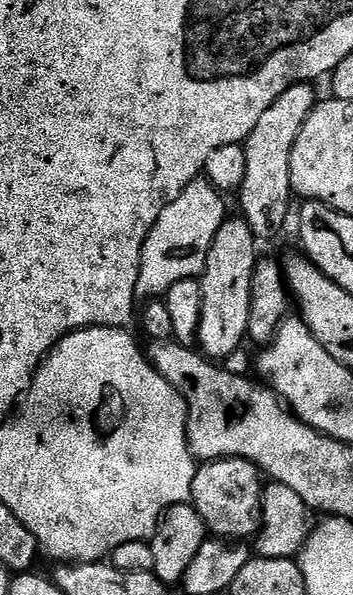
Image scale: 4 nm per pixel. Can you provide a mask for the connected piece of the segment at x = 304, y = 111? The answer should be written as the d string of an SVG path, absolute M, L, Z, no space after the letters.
M310 83L293 85L260 115L260 123L252 127L252 131L244 142L246 151L246 174L240 190L242 197L241 216L252 227L255 237L265 239L274 237L286 225L286 220L291 220L290 197L290 168L292 167L292 147L300 135L300 127L308 119L315 105L320 100L320 94L314 90L315 86Z

